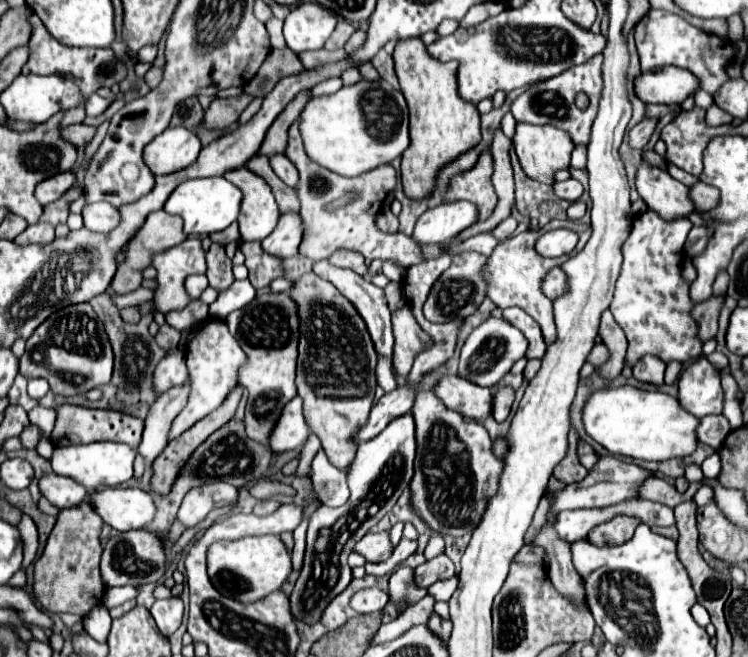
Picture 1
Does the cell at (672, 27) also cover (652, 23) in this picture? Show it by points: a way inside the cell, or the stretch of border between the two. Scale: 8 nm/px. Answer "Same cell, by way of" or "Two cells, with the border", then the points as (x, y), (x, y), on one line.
Same cell, by way of (662, 27)

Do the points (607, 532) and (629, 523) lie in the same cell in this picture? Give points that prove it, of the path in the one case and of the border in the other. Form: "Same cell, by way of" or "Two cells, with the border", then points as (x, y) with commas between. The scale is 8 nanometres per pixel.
Same cell, by way of (618, 529)

